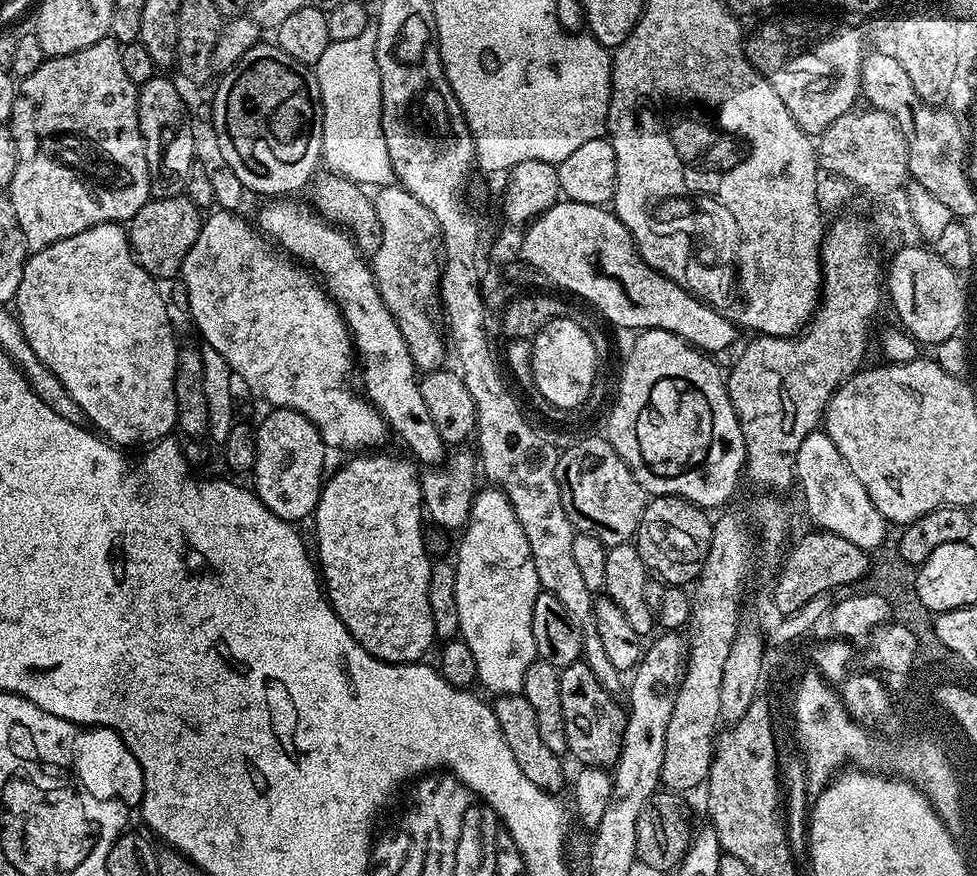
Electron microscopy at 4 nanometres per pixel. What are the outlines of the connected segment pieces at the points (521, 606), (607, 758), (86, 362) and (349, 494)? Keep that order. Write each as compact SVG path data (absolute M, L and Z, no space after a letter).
M487 486L488 488L479 489L475 493L474 502L472 504L468 523L466 524L462 538L458 546L458 554L454 558L455 578L456 578L456 603L458 605L458 620L459 620L459 635L461 640L469 646L470 652L474 656L477 681L480 686L484 686L491 695L517 695L523 691L526 671L530 668L533 662L538 658L536 655L536 643L534 642L533 634L533 610L534 602L537 600L537 594L541 591L540 583L538 582L537 571L534 567L534 558L530 553L530 544L526 539L526 532L522 528L522 524L518 521L517 514L514 513L514 508L510 504L510 500L506 498L503 491L495 486Z
M583 662L560 669L560 693L562 694L562 718L566 718L566 742L568 752L584 766L612 766L620 759L620 747L624 745L624 727L628 722L625 709L594 678L594 670Z
M119 223L99 224L90 230L82 230L82 234L74 234L74 238L62 238L62 242L54 242L42 250L31 253L24 261L22 282L16 291L14 312L18 317L22 330L26 334L26 342L30 342L30 350L38 354L38 358L58 378L60 385L78 402L84 412L87 423L101 437L107 438L113 445L144 444L151 446L157 440L173 435L176 428L176 403L174 402L174 374L176 373L176 354L178 343L172 333L172 324L168 321L168 308L160 297L157 281L136 260L132 245L128 243L127 231Z
M380 454L353 455L323 481L314 513L318 572L328 603L370 655L387 664L415 664L427 657L424 655L437 639L430 608L433 561L428 560L424 545L426 511L421 477L411 459L376 455Z

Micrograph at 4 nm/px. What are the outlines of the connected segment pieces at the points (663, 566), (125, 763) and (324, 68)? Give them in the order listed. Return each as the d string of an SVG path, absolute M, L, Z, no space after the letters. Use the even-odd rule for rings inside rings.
M652 496L644 505L644 513L640 519L640 526L636 530L634 543L642 562L659 579L668 586L688 586L700 575L700 565L710 550L713 521L708 520L709 513L697 504L684 500L680 496Z
M88 726L83 730L77 731L76 746L71 754L70 764L74 769L74 775L78 783L87 792L94 794L94 798L119 800L128 806L139 805L140 801L144 799L144 771L142 766L138 762L138 758L134 758L134 754L126 746L123 738L114 730L99 726Z
M375 27L362 30L358 38L328 44L314 71L324 114L320 147L323 167L361 186L397 183L390 150L386 150L386 138L382 134L382 86L376 61Z

